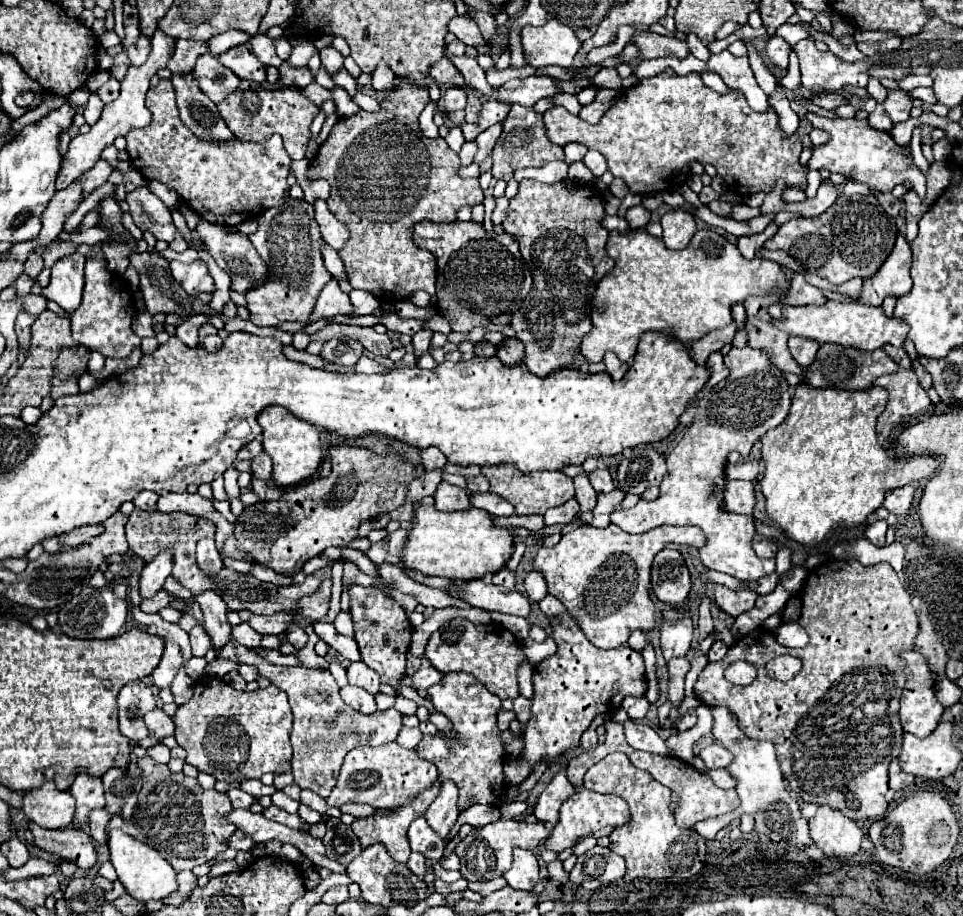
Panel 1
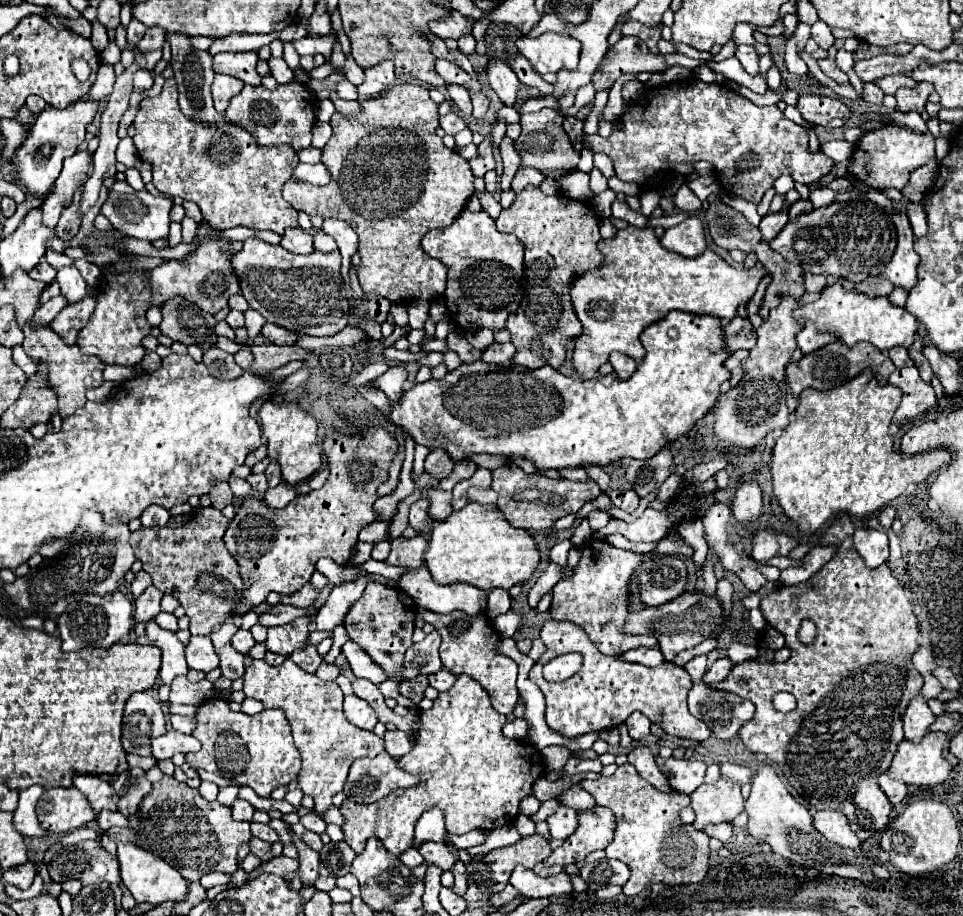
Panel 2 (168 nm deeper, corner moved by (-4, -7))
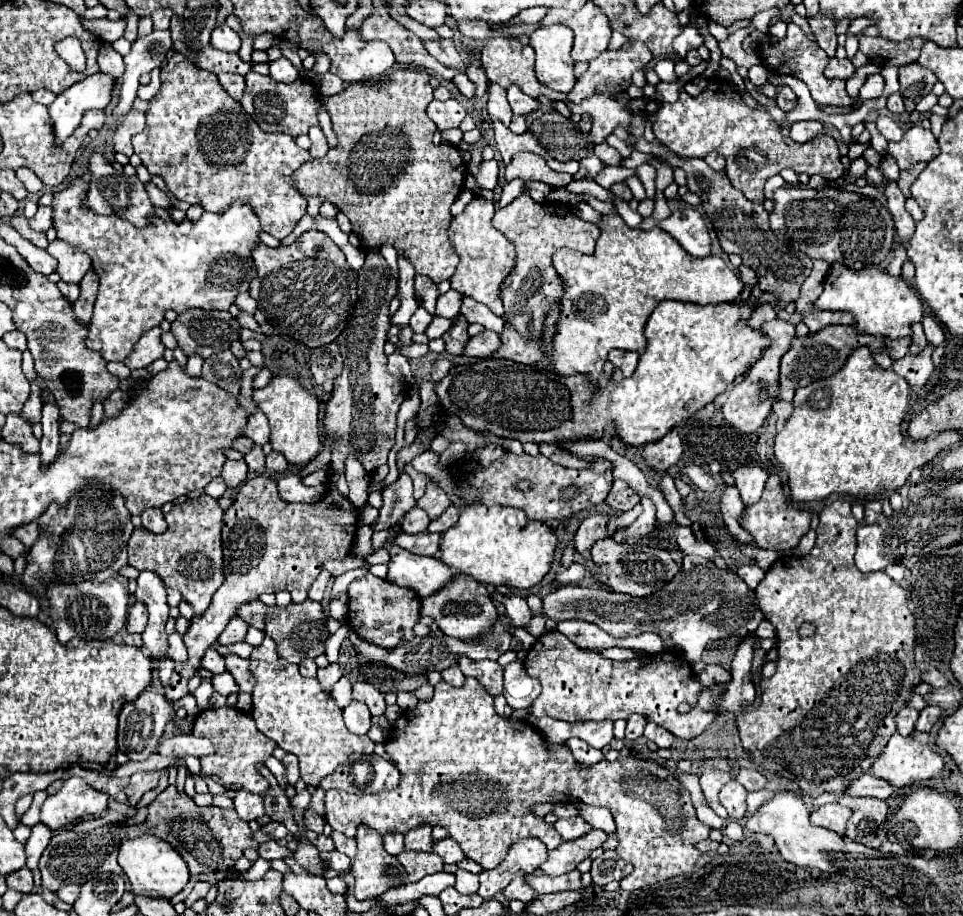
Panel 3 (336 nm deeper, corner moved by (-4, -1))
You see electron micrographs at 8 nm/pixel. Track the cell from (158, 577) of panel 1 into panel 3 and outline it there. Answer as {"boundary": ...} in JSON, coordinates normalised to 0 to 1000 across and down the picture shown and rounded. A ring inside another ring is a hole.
{"boundary":[[[141,657],[135,668],[133,668],[133,683],[131,688],[135,692],[139,690],[147,690],[152,686],[152,677],[154,677],[154,670],[152,670],[152,662],[147,662],[147,657]]]}

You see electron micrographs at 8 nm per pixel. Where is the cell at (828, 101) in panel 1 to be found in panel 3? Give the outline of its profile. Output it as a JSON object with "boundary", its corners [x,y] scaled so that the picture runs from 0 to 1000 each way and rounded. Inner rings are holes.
{"boundary":[[[810,94],[810,96],[808,96],[806,111],[808,111],[808,116],[810,116],[814,122],[820,122],[820,120],[827,118],[827,114],[829,114],[829,105],[827,105],[818,94]]]}

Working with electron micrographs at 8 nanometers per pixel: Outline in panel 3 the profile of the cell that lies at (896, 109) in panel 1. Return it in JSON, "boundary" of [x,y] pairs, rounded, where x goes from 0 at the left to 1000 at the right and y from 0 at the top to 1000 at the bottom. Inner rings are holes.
{"boundary":[[[941,70],[935,74],[935,103],[939,107],[941,120],[947,122],[949,116],[968,98],[972,83],[955,72],[955,70]]]}

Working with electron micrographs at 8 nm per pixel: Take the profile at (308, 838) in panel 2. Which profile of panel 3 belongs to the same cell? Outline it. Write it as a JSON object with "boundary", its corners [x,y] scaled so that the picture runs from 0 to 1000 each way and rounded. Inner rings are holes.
{"boundary":[[[316,906],[318,915],[330,926],[330,928],[347,928],[347,919],[343,913],[336,913],[336,910],[326,910],[324,906]]]}

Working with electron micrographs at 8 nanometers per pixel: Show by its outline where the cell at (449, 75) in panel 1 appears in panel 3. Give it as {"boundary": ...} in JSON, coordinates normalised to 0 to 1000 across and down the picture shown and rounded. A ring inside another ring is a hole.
{"boundary":[[[457,44],[457,46],[440,46],[442,55],[461,72],[465,74],[474,74],[478,79],[484,76],[484,70],[482,66],[478,63],[476,55],[471,52],[471,46],[469,44]]]}

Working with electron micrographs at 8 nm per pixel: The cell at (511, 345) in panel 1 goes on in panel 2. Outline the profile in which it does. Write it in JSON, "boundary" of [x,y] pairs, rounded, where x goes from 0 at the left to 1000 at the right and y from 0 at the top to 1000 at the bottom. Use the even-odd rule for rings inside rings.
{"boundary":[[[525,373],[525,376],[509,376],[503,384],[501,384],[501,393],[507,395],[507,397],[521,397],[521,400],[528,400],[532,395],[532,389],[534,389],[536,380]]]}

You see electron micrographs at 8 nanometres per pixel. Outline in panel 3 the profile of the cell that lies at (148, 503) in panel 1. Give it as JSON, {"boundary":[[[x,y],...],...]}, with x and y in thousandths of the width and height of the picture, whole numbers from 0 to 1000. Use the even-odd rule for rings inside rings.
{"boundary":[[[154,555],[147,559],[147,574],[154,576],[156,581],[170,581],[172,579],[172,570],[170,570],[170,561],[166,555]]]}

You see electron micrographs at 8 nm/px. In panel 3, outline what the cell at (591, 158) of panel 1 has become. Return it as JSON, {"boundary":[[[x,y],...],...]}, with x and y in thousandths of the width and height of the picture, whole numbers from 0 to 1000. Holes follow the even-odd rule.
{"boundary":[[[625,155],[625,157],[619,157],[617,159],[617,168],[629,179],[629,181],[642,181],[644,179],[644,168],[636,162],[636,159],[631,159],[629,155]]]}

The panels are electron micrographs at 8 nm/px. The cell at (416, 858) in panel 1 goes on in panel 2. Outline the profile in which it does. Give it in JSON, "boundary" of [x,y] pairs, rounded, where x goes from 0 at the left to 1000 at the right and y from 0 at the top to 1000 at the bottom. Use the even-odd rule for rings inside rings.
{"boundary":[[[424,926],[424,928],[417,930],[413,937],[415,937],[415,941],[422,943],[424,948],[432,948],[432,945],[436,945],[436,943],[440,941],[438,934],[436,934],[436,930],[434,930],[432,926]]]}

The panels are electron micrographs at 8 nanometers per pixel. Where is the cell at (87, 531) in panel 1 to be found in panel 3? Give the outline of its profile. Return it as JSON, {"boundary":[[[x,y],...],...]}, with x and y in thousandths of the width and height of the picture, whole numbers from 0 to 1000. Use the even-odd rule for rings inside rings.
{"boundary":[[[33,570],[33,572],[27,572],[27,574],[21,574],[19,579],[15,579],[15,585],[19,587],[19,590],[23,590],[23,594],[31,600],[33,596],[35,596],[35,592],[44,585],[44,576],[37,572],[37,570]]]}

